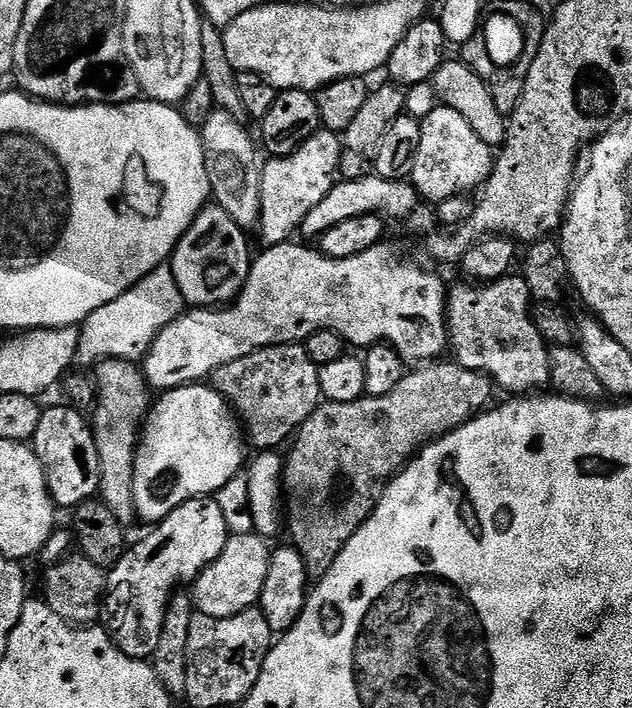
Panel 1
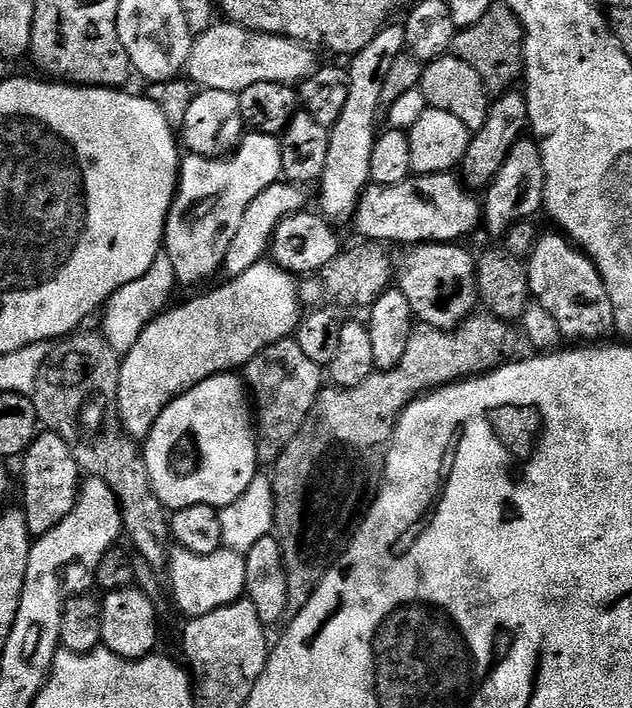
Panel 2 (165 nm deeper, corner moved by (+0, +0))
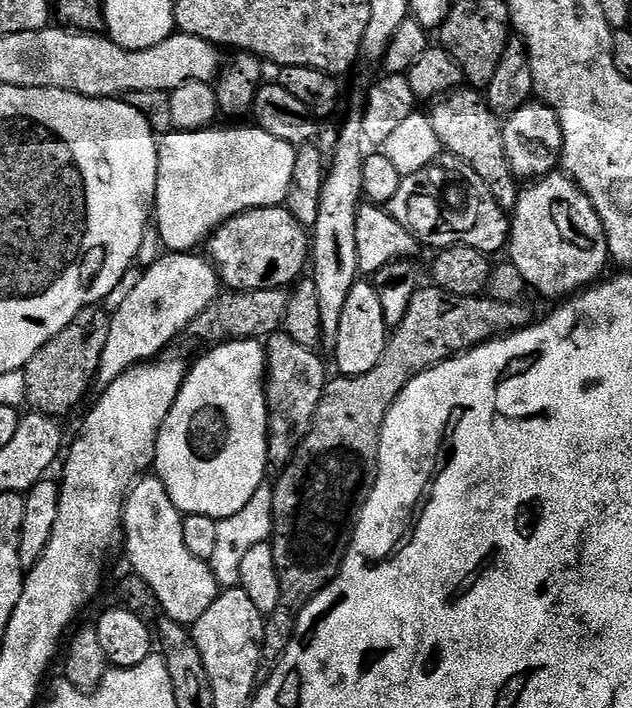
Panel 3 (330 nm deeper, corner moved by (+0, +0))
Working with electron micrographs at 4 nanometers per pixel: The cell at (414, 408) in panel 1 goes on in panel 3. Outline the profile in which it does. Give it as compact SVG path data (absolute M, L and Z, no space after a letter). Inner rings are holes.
M421 286L416 289L414 298L410 298L410 310L406 312L406 318L389 335L388 345L382 354L382 362L378 362L378 366L374 366L370 374L340 376L329 379L325 384L324 397L320 399L316 417L306 438L298 446L292 461L277 475L280 477L274 480L272 489L274 510L270 543L278 566L278 582L282 598L278 610L274 610L266 617L264 649L260 655L261 681L272 677L272 669L284 657L301 610L340 573L360 512L376 485L382 426L398 394L402 394L408 383L427 368L433 368L434 365L441 364L444 360L451 360L454 356L461 356L463 352L469 352L471 348L477 348L479 344L484 344L488 340L508 336L511 332L520 332L533 323L533 320L532 308L528 302L511 304L498 302L487 294L459 296L444 292L435 286Z

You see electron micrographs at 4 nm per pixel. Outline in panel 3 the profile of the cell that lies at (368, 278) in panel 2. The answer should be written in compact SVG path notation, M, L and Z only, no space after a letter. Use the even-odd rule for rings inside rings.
M282 288L274 290L246 290L245 292L221 291L216 301L188 328L187 339L205 340L208 346L230 340L259 340L274 335L284 327L289 293Z

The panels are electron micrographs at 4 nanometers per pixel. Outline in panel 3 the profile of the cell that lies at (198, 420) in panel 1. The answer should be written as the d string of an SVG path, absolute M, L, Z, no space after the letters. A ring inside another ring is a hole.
M230 340L217 344L187 369L184 385L158 434L155 475L166 486L174 506L184 516L202 514L215 520L238 514L265 483L268 462L268 397L266 348L259 340Z

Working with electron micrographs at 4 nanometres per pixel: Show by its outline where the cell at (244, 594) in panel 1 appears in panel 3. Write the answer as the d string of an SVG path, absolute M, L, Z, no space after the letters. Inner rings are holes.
M155 474L145 475L132 486L124 504L122 544L128 547L131 571L140 576L154 590L160 612L169 620L191 626L214 606L222 589L214 578L212 565L207 560L194 558L186 546L182 527L182 514L174 506L166 486Z

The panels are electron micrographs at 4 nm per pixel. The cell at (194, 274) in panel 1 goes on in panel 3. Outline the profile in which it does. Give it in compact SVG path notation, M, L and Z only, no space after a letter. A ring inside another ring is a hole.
M259 126L252 128L201 128L198 132L173 130L159 141L158 182L154 205L154 228L169 253L191 253L205 243L216 229L251 208L274 208L288 198L294 174L296 148L266 134Z

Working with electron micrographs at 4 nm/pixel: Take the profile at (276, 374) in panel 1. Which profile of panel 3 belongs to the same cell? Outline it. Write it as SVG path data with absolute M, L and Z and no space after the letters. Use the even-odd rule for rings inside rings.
M281 330L266 340L266 395L268 397L268 462L273 469L283 470L294 458L298 446L306 438L310 426L316 417L320 399L324 397L324 386L330 379L330 373L320 361L319 351L301 346Z

